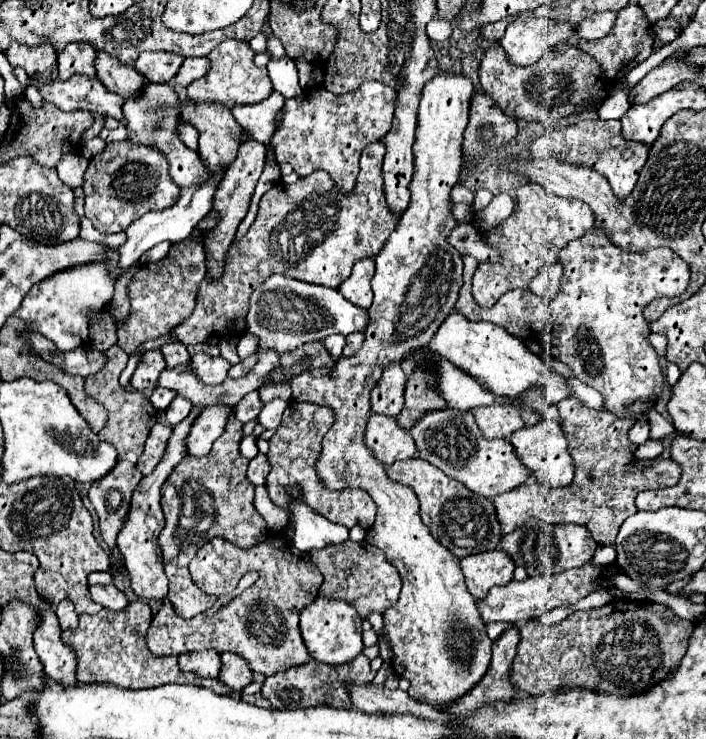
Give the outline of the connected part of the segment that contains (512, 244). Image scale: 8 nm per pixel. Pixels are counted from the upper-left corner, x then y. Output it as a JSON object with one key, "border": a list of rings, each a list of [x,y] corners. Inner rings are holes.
{"border":[[[535,182],[519,186],[517,188],[517,212],[515,212],[515,216],[505,220],[495,230],[483,234],[483,238],[489,244],[495,244],[495,246],[503,248],[503,260],[497,266],[481,264],[477,268],[477,272],[473,274],[473,298],[475,298],[475,302],[483,308],[491,308],[501,298],[501,294],[505,294],[513,288],[527,288],[531,278],[537,276],[541,266],[557,262],[557,254],[561,252],[561,248],[565,248],[567,242],[571,242],[573,238],[581,238],[587,230],[593,230],[593,226],[595,226],[593,224],[593,212],[585,202],[557,198],[555,194],[549,194],[549,190],[545,190],[541,184],[535,184]]]}

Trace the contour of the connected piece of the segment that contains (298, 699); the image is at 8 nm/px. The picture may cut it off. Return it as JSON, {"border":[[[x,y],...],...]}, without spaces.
{"border":[[[359,654],[353,662],[341,666],[325,666],[321,662],[311,660],[309,664],[291,666],[289,670],[281,670],[273,676],[265,676],[261,686],[261,696],[273,704],[277,710],[297,710],[309,706],[333,706],[333,708],[353,708],[349,700],[349,686],[353,684],[371,684],[375,672],[369,666],[369,658]]]}

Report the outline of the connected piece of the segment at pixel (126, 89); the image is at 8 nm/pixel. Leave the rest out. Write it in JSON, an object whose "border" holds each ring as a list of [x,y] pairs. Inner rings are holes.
{"border":[[[97,52],[95,68],[97,68],[97,78],[111,92],[123,98],[133,98],[133,94],[137,94],[145,84],[145,78],[139,72],[135,72],[135,68],[121,64],[117,58],[105,52]]]}

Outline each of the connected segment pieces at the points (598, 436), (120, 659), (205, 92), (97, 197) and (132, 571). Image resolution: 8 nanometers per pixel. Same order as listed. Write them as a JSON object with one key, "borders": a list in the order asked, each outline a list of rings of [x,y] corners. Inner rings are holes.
{"borders":[[[[569,396],[565,400],[561,400],[557,404],[559,408],[559,422],[561,428],[569,440],[569,454],[573,458],[575,464],[575,478],[569,486],[565,488],[557,488],[551,490],[547,486],[541,486],[537,482],[525,482],[505,494],[499,494],[493,498],[493,506],[497,510],[497,520],[501,522],[501,530],[503,534],[509,534],[511,530],[515,530],[517,526],[521,526],[523,522],[527,522],[529,518],[539,518],[547,524],[581,524],[585,526],[591,536],[597,540],[597,544],[607,546],[607,544],[615,544],[615,536],[621,528],[621,524],[637,512],[635,508],[635,496],[643,490],[657,490],[657,488],[669,488],[675,486],[679,482],[681,476],[681,468],[673,462],[673,460],[655,460],[653,466],[645,468],[645,470],[637,470],[633,466],[633,450],[635,446],[629,442],[627,432],[631,430],[631,426],[635,424],[629,418],[615,418],[613,414],[609,414],[607,410],[593,410],[587,408],[585,404],[581,404],[577,398]]],[[[141,600],[131,602],[121,612],[101,610],[95,616],[79,616],[77,630],[65,630],[61,634],[61,640],[65,644],[69,644],[69,648],[77,656],[77,670],[75,670],[77,680],[81,684],[83,682],[85,684],[89,684],[89,682],[113,682],[113,684],[125,686],[125,688],[155,688],[155,686],[163,686],[169,682],[179,682],[179,684],[203,686],[203,688],[209,688],[217,694],[231,694],[221,680],[201,678],[193,672],[183,672],[177,664],[177,656],[159,658],[159,656],[151,654],[147,650],[147,644],[145,644],[145,632],[149,628],[151,618],[153,618],[151,606],[147,602],[141,602]]],[[[239,40],[221,42],[207,56],[211,62],[209,74],[205,74],[205,78],[199,78],[197,82],[189,84],[187,98],[193,104],[217,102],[217,104],[225,104],[227,108],[233,108],[237,104],[257,104],[265,98],[269,98],[269,94],[273,92],[271,80],[269,80],[265,68],[257,68],[253,64],[253,56],[255,56],[255,52],[251,50],[251,46],[247,42],[239,42]]],[[[129,140],[123,142],[111,142],[107,144],[107,148],[91,158],[91,166],[85,174],[85,214],[87,218],[93,222],[93,226],[103,232],[103,234],[111,234],[111,232],[123,232],[133,220],[137,220],[141,214],[149,212],[149,210],[163,210],[173,206],[173,202],[177,202],[179,198],[179,188],[173,186],[173,180],[169,178],[167,172],[167,160],[165,156],[155,150],[155,148],[147,148],[147,146],[135,146]]],[[[195,406],[191,410],[191,414],[173,428],[173,434],[169,438],[165,456],[161,458],[161,462],[157,464],[155,472],[145,476],[135,492],[133,492],[133,500],[129,506],[129,514],[125,516],[125,526],[121,528],[121,534],[117,536],[117,548],[119,554],[123,556],[123,564],[125,570],[131,578],[131,588],[139,598],[157,598],[157,600],[165,600],[167,598],[167,576],[163,572],[163,556],[161,556],[161,548],[159,548],[159,532],[163,530],[165,518],[163,518],[163,510],[161,510],[161,486],[167,482],[171,470],[181,462],[181,458],[187,454],[187,446],[185,446],[185,438],[189,436],[189,430],[193,426],[193,422],[197,420],[197,416],[201,414],[203,406]]]]}

